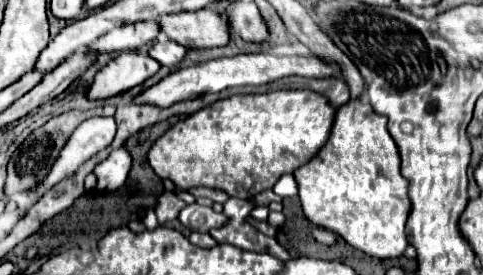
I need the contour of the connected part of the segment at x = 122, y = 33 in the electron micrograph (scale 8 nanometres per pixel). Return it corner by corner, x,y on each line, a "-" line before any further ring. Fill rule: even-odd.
157,22
125,24
97,38
93,44
87,46
87,52
89,54
111,54
111,52
121,52
121,50
139,50
139,48
149,46
157,38
157,34
159,34

